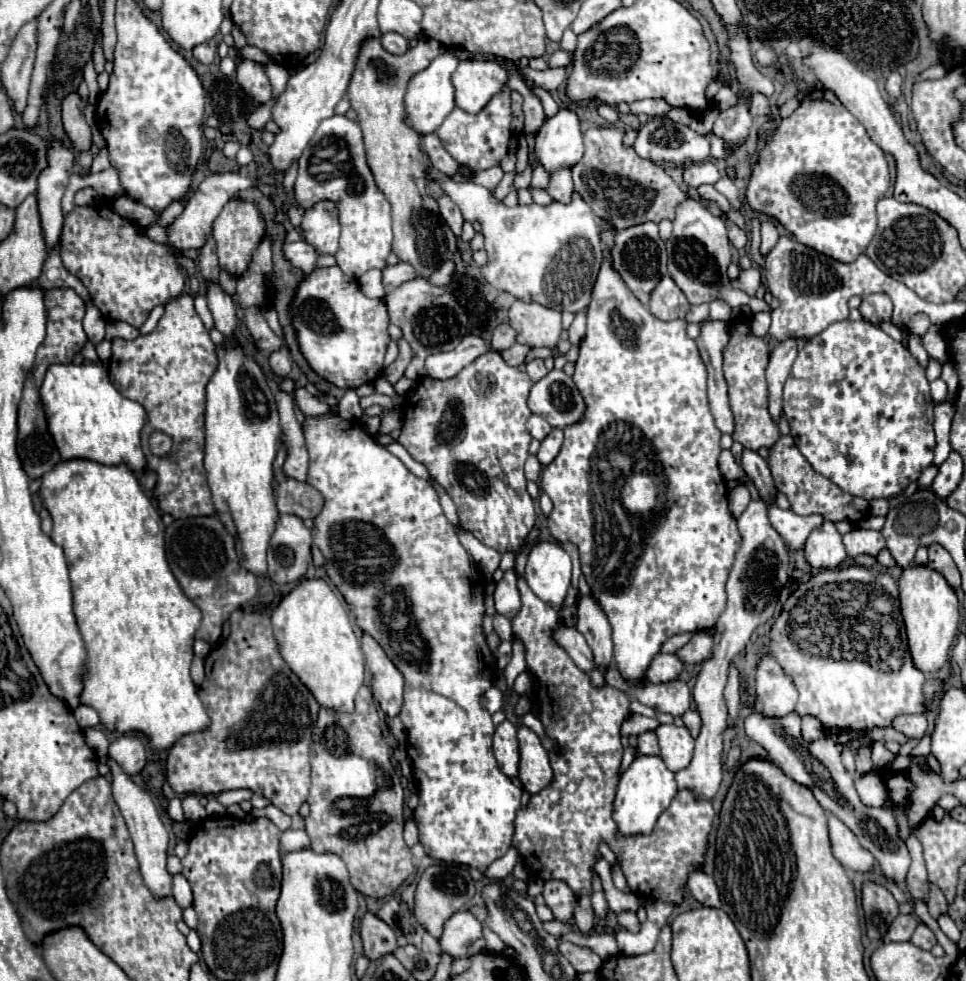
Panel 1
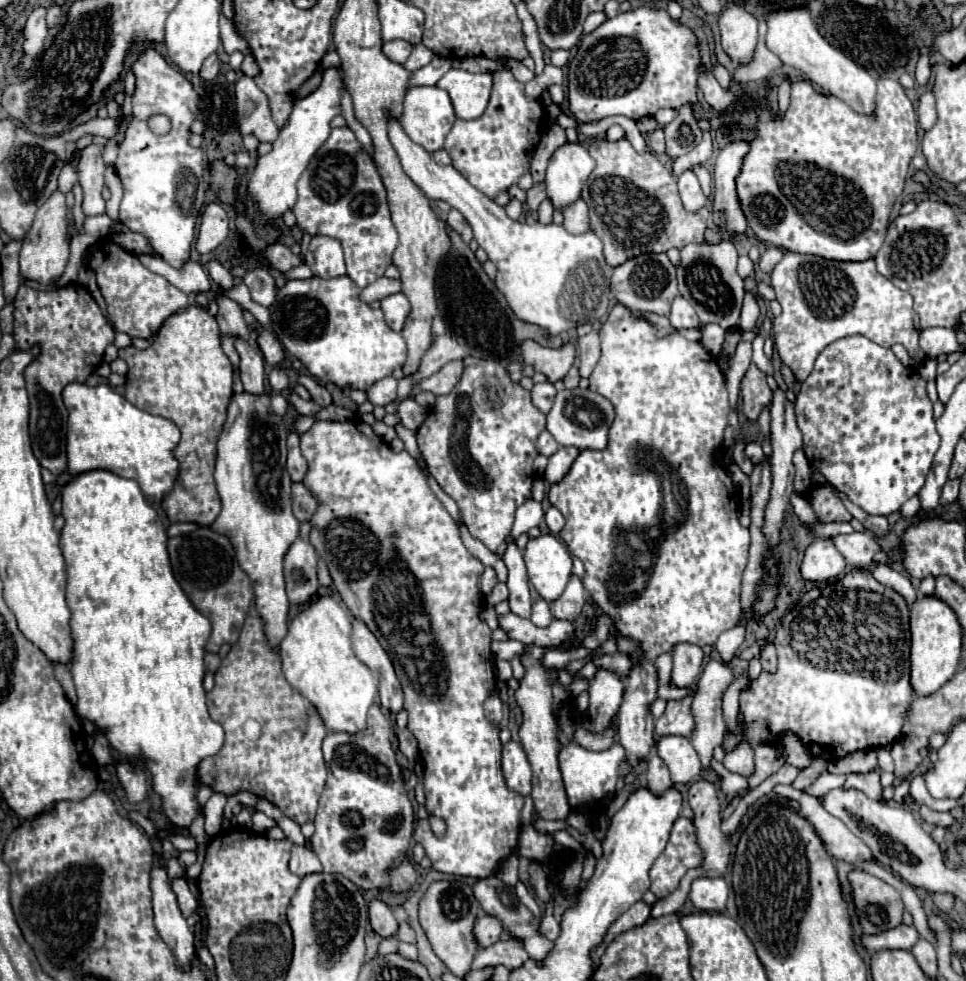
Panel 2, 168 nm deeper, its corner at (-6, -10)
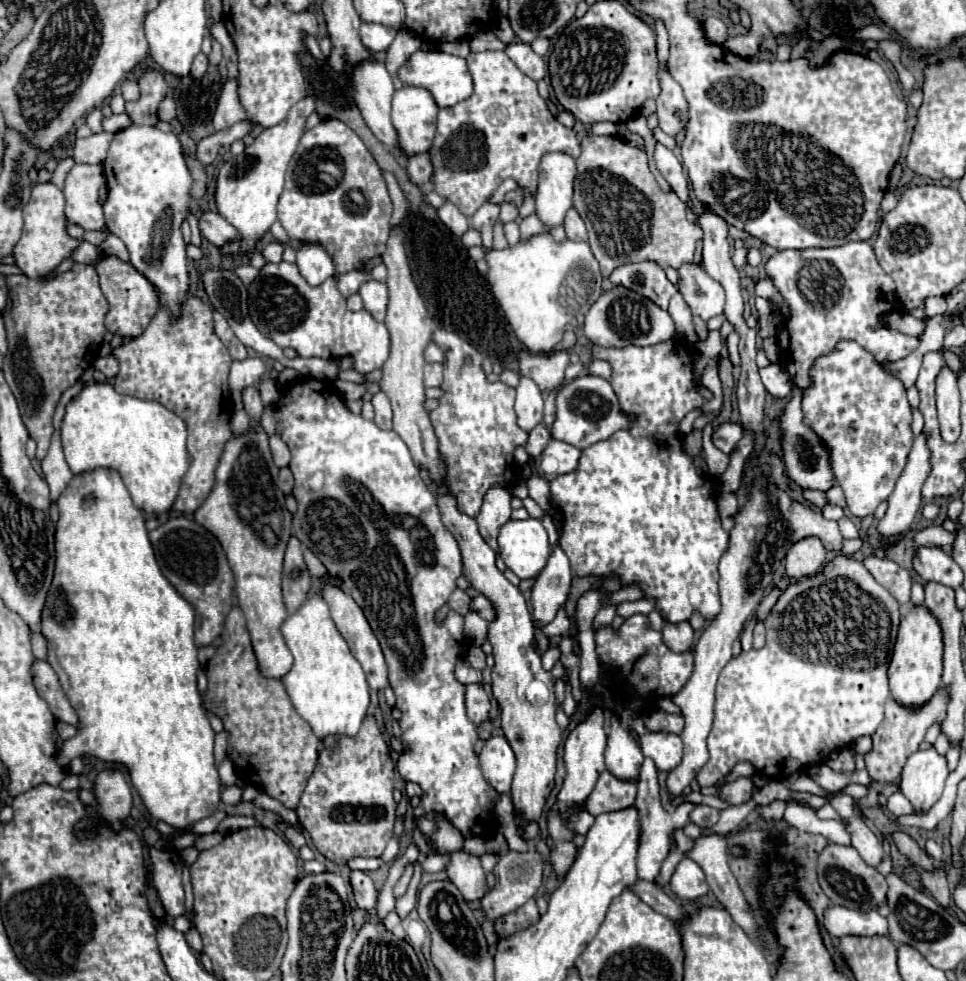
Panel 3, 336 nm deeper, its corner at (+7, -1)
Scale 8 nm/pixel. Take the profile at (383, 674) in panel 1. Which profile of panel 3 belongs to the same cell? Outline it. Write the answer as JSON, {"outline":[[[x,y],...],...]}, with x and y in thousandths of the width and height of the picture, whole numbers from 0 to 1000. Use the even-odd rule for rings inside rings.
{"outline":[[[335,597],[333,608],[335,608],[335,612],[337,612],[340,618],[342,618],[342,628],[344,628],[346,636],[348,636],[350,644],[352,644],[354,650],[360,654],[362,665],[366,667],[366,671],[375,677],[383,701],[385,701],[387,705],[398,703],[398,701],[402,699],[402,685],[400,685],[398,667],[395,667],[395,663],[393,663],[393,656],[391,656],[389,648],[385,646],[385,640],[383,640],[383,636],[381,636],[377,624],[375,624],[375,620],[366,614],[366,610],[358,608],[350,597]]]}

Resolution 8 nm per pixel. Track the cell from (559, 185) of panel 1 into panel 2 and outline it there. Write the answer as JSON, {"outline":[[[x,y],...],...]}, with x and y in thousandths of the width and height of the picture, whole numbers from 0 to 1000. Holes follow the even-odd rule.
{"outline":[[[599,203],[597,207],[593,207],[593,211],[587,211],[583,219],[585,219],[583,231],[591,240],[601,240],[601,238],[610,235],[610,219],[608,219],[608,211],[606,211],[604,203]]]}

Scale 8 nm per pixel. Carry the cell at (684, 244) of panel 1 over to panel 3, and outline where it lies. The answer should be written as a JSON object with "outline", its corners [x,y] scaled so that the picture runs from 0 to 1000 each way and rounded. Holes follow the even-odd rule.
{"outline":[[[708,267],[702,273],[702,298],[708,302],[718,322],[735,326],[749,318],[749,294],[745,287],[735,283],[727,269]]]}

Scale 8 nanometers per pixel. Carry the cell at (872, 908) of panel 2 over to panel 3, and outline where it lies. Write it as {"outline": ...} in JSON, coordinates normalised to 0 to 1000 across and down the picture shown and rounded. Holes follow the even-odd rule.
{"outline":[[[857,860],[851,866],[847,875],[847,899],[863,924],[878,924],[880,928],[899,930],[917,919],[917,895],[907,885],[899,883],[882,862]]]}

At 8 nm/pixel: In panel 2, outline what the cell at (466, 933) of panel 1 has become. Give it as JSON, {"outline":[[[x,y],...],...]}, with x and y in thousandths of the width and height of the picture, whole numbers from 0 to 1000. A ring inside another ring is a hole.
{"outline":[[[500,933],[494,935],[494,945],[490,949],[494,949],[494,959],[498,961],[498,965],[506,965],[517,959],[521,951],[521,941],[510,933]]]}

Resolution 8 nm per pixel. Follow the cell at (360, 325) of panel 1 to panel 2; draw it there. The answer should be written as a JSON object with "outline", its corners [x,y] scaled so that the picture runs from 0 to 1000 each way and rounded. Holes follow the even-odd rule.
{"outline":[[[357,280],[349,284],[334,286],[330,282],[322,284],[299,284],[293,293],[287,295],[285,309],[278,313],[281,319],[281,337],[287,341],[297,360],[305,362],[324,384],[334,390],[347,390],[349,394],[367,394],[380,399],[388,388],[403,384],[409,374],[419,370],[421,354],[415,339],[407,337],[399,325],[394,315],[384,315],[380,309],[372,305],[374,295]]]}

